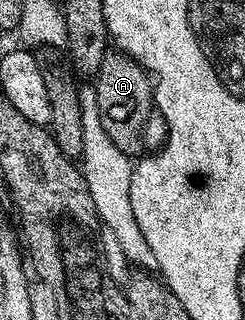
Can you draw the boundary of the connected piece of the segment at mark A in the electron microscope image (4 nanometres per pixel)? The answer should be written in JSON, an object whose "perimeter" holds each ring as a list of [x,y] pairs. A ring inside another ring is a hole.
{"perimeter":[[[117,49],[107,50],[100,61],[98,74],[93,76],[96,105],[100,105],[100,117],[108,137],[116,141],[125,155],[133,156],[138,146],[143,146],[143,123],[155,112],[154,84],[142,66],[130,55]]]}

